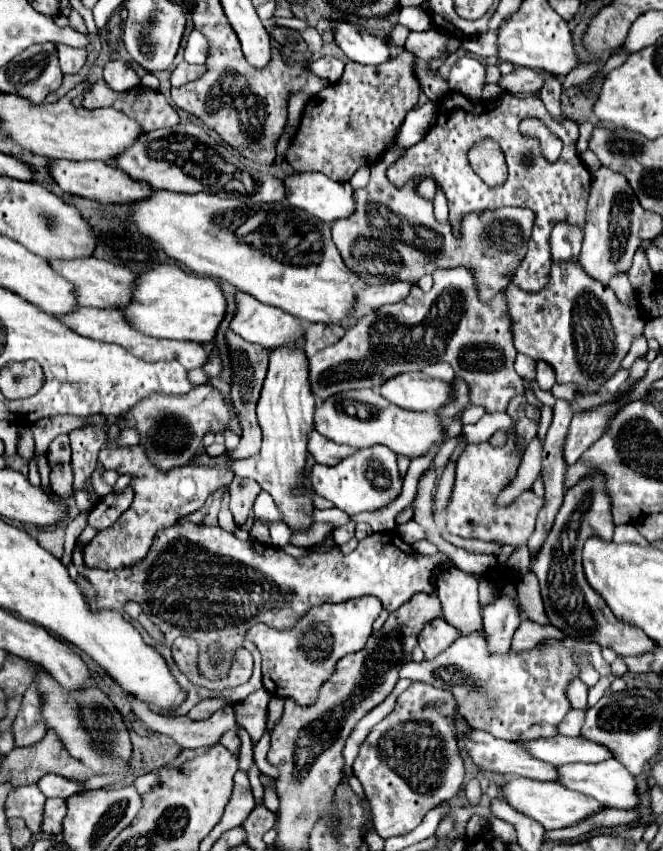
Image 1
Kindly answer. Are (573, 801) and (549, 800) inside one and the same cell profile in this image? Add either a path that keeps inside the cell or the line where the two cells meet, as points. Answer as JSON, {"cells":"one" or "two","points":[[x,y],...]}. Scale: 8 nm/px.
{"cells":"one","points":[[561,801]]}

